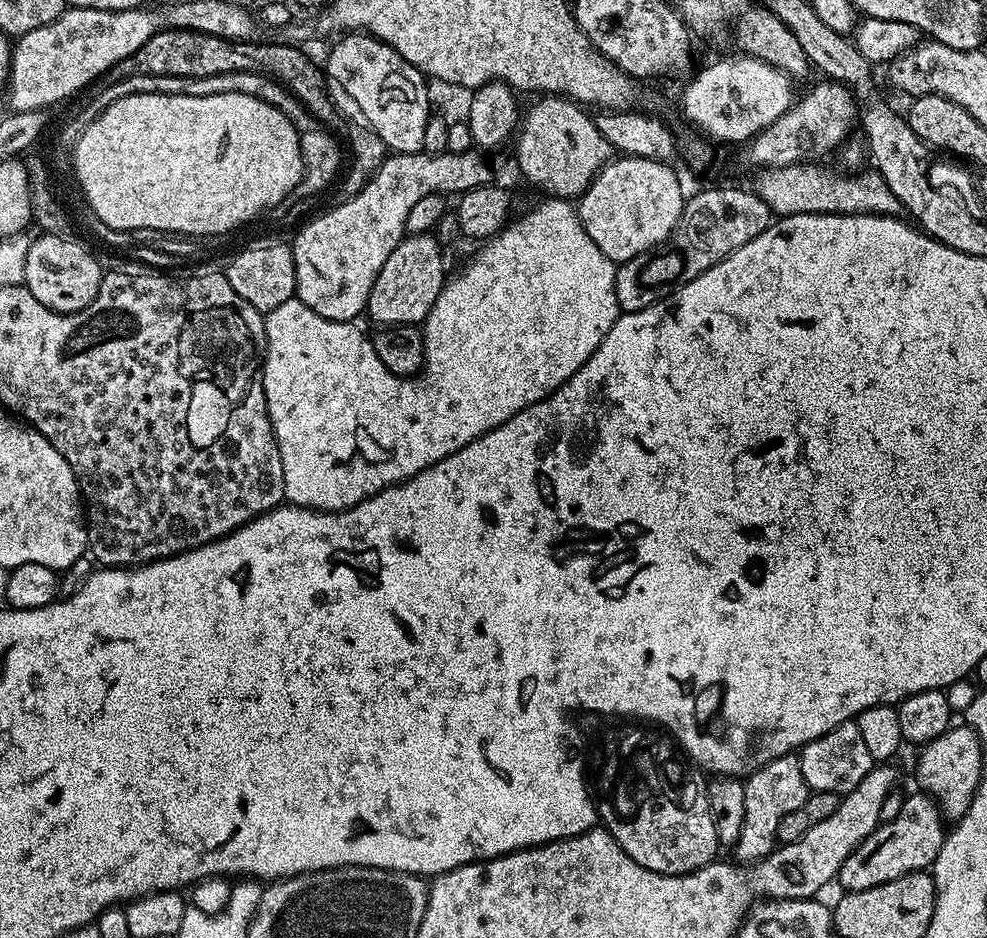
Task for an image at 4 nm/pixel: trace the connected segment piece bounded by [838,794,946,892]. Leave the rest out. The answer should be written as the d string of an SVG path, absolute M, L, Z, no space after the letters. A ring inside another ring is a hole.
M910 794L904 796L904 805L898 813L898 816L894 818L893 821L886 822L885 824L880 823L873 832L869 834L866 839L858 845L856 849L852 851L850 854L850 858L846 858L846 862L842 862L842 866L840 867L840 875L838 877L838 884L841 884L841 889L857 892L858 890L870 890L874 886L882 886L886 882L890 882L894 878L902 878L906 874L910 874L911 872L923 872L925 870L931 869L932 864L938 858L938 850L942 846L942 842L944 841L944 837L946 835L946 824L940 815L940 810L936 806L935 800L932 799L931 796L927 794L919 794L920 796L910 796Z

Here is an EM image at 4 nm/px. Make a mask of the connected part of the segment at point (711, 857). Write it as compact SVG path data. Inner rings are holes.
M704 790L689 791L686 798L662 798L662 802L644 808L636 824L619 824L612 837L627 856L638 862L638 866L663 876L697 872L717 859L714 818L710 814L708 793Z

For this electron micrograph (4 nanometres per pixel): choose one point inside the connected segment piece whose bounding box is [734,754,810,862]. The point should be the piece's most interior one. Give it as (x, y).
(776, 788)

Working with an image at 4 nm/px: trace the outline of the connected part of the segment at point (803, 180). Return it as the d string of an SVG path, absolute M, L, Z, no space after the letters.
M820 162L791 164L781 168L762 168L755 173L756 181L750 188L766 202L766 206L777 217L794 214L874 214L875 216L900 216L902 209L890 186L875 170L864 170L859 174L847 171L835 172L823 168Z

